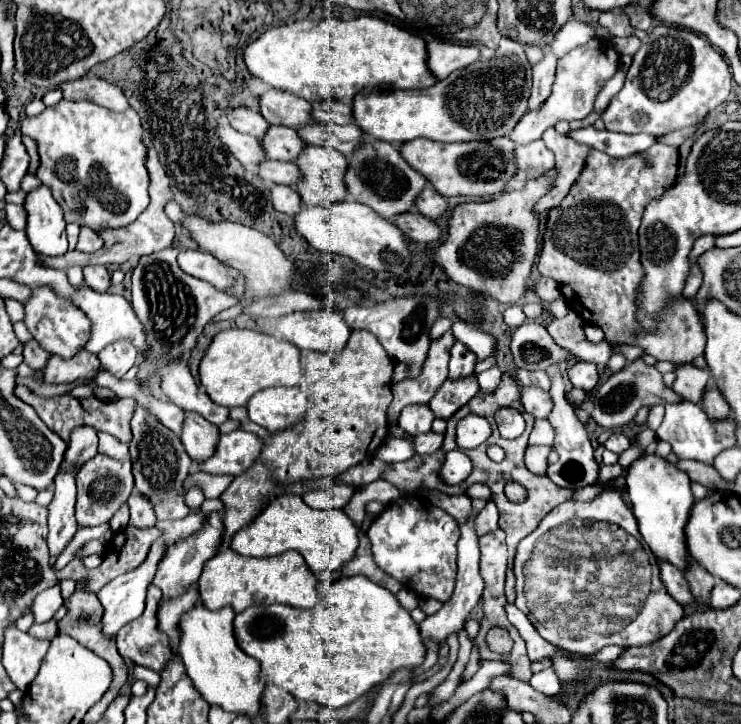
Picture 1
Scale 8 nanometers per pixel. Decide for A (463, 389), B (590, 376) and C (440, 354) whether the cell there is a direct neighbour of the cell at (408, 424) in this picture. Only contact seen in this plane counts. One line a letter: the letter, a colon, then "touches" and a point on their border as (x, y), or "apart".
A: touches (431, 410)
B: apart
C: touches (408, 405)

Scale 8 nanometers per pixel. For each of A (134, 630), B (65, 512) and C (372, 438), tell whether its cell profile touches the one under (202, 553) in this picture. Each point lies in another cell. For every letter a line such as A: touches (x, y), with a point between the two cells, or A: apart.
A: touches (159, 589)
B: apart
C: touches (223, 532)

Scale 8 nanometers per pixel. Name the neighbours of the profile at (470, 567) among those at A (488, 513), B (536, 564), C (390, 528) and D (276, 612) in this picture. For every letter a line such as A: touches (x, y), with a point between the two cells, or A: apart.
A: touches (475, 526)
B: apart
C: touches (456, 563)
D: touches (420, 635)

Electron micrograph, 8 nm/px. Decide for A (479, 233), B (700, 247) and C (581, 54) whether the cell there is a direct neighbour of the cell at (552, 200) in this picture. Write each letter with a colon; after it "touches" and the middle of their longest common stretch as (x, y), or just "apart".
A: touches (543, 196)
B: apart
C: touches (545, 130)

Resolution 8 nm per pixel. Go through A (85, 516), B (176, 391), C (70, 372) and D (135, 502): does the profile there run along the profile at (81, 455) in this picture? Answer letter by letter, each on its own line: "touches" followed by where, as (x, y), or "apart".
A: touches (88, 461)
B: apart
C: apart
D: apart

